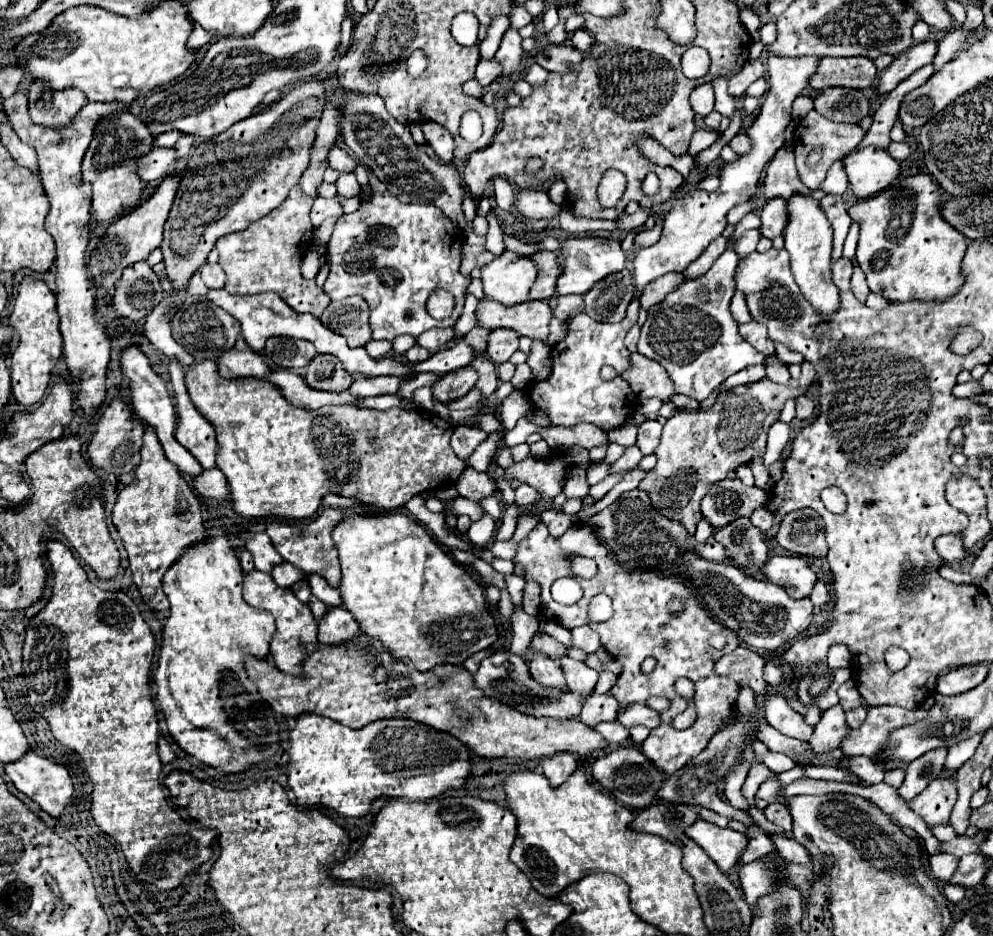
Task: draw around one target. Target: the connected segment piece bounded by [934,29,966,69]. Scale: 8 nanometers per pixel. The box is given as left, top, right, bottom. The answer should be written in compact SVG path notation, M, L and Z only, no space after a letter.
M954 29L950 31L940 43L938 43L938 53L934 57L934 69L944 67L950 59L956 57L960 49L964 49L966 43L966 31L964 29Z

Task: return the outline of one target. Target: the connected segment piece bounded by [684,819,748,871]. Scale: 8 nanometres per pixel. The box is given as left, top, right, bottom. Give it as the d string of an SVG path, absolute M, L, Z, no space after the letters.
M698 819L694 825L684 829L684 833L692 841L696 841L722 871L728 871L730 867L736 865L736 861L740 859L740 853L748 843L744 833L738 833L730 827L722 829L704 819Z

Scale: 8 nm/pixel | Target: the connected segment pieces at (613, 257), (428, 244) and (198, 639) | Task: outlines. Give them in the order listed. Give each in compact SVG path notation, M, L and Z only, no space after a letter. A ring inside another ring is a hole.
M570 237L562 243L562 249L556 253L564 273L558 279L556 285L556 296L549 299L549 305L554 309L557 305L557 299L560 295L570 295L570 293L578 293L584 295L588 293L598 281L602 281L604 277L622 271L624 265L624 251L620 247L618 241L604 241L598 237Z
M372 173L374 195L352 215L342 215L328 241L332 261L324 291L332 301L360 295L370 307L372 339L392 341L398 335L418 337L432 327L452 327L462 315L470 277L460 273L460 229L432 205L405 204L390 197L384 183ZM434 289L446 289L456 297L452 317L436 321L426 311L426 299ZM414 311L410 319L406 313Z
M208 529L208 541L204 545L198 545L198 547L190 547L190 551L184 553L184 559L178 559L170 571L164 575L164 593L172 605L170 609L170 617L166 619L166 627L164 627L164 635L162 635L162 651L160 651L160 659L158 659L158 667L154 671L154 685L156 685L156 675L168 675L168 689L170 689L170 697L166 697L166 687L158 687L158 693L156 693L156 699L162 707L162 713L166 717L166 723L168 723L168 731L170 735L174 737L174 741L180 745L180 749L184 749L188 755L196 757L200 763L208 765L208 767L214 767L218 769L220 773L224 775L234 775L234 773L242 773L246 769L252 769L254 765L262 763L262 761L270 761L276 751L278 751L278 745L280 745L280 727L278 727L278 719L274 715L274 711L268 707L268 703L264 699L260 699L260 693L256 691L254 683L248 679L246 675L246 669L244 669L244 659L246 657L256 657L256 659L266 659L268 653L270 653L270 641L274 637L274 619L272 615L268 615L268 611L260 611L256 607L250 607L248 603L244 603L242 599L242 577L244 577L244 571L240 567L240 561L236 559L228 539L222 535L220 529Z

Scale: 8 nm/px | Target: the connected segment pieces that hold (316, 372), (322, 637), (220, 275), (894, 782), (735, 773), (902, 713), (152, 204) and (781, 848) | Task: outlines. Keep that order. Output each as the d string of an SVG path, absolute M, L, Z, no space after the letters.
M316 355L306 367L306 383L322 391L346 391L352 377L334 355Z
M330 607L324 619L318 623L318 641L320 645L348 643L356 635L360 635L360 625L352 615L342 607Z
M206 263L200 269L202 273L202 281L210 287L210 289L222 289L224 287L224 271L218 263Z
M892 769L892 771L886 771L886 777L884 777L884 783L892 785L892 787L900 787L904 783L904 769Z
M744 761L744 763L738 763L736 767L732 767L732 771L726 775L724 779L724 797L728 799L728 803L736 809L742 809L742 811L750 811L750 803L746 801L746 797L742 795L742 785L748 777L748 771L750 771L752 763L750 761Z
M868 707L868 715L864 723L858 729L850 729L848 735L842 739L840 749L844 755L866 755L874 757L876 751L880 751L890 731L910 725L914 721L924 719L926 709L902 709L902 707Z
M172 171L168 173L162 183L156 187L154 195L142 203L140 207L132 209L128 215L120 217L116 223L112 223L108 229L106 229L106 235L98 241L92 257L90 257L90 263L88 263L88 273L92 275L92 281L96 287L100 287L102 291L106 291L106 299L110 301L110 293L114 289L114 283L122 277L122 271L138 261L144 261L148 259L148 255L160 247L162 243L162 227L168 219L168 213L172 209L172 203L174 203L174 197L176 197L176 191L178 191L178 185L180 185L180 177L182 177L182 171Z
M772 835L772 841L776 845L776 851L782 859L786 859L788 863L798 863L798 865L808 865L810 863L810 853L808 849L804 849L800 843L796 843L790 837L782 837L782 835Z

